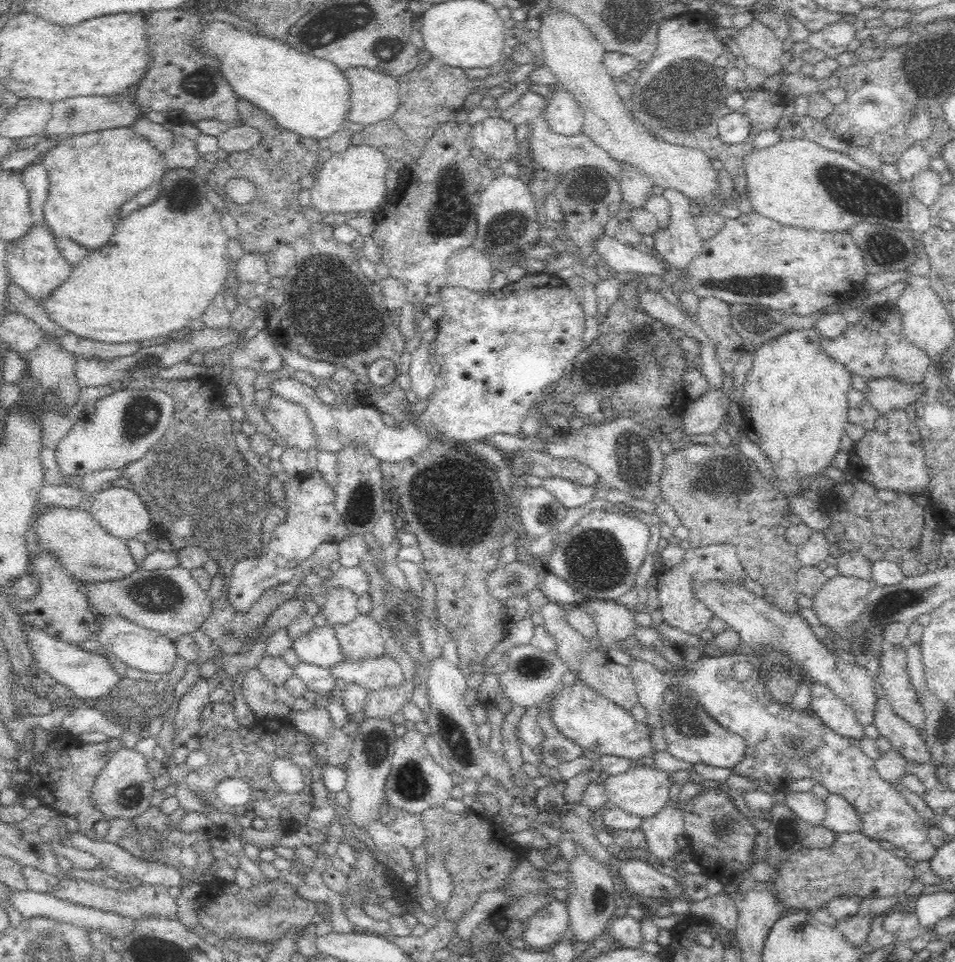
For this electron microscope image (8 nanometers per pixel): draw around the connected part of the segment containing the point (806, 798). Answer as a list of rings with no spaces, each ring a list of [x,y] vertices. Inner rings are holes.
[[[784,789],[782,793],[784,794],[781,794],[780,798],[794,814],[797,814],[798,819],[808,824],[809,828],[824,826],[827,811],[825,801],[814,795],[812,790],[792,793]]]

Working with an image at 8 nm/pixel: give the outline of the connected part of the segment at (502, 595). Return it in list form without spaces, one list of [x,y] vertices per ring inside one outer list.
[[[514,560],[510,564],[496,567],[487,578],[489,593],[499,601],[514,595],[530,594],[531,590],[539,588],[544,577],[548,576],[547,561],[536,564],[524,564]]]

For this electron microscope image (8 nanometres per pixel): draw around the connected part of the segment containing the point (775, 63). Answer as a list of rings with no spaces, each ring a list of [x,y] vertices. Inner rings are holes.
[[[754,17],[751,23],[738,31],[735,37],[741,50],[741,57],[749,66],[762,69],[765,78],[782,72],[787,67],[787,53],[782,49],[782,41]]]

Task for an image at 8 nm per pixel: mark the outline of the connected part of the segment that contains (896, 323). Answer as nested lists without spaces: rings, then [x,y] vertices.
[[[874,305],[864,310],[862,318],[844,329],[836,340],[824,339],[824,353],[846,367],[850,374],[866,380],[890,377],[904,384],[923,382],[930,359],[926,352],[913,346],[903,334],[901,318],[893,305]]]

